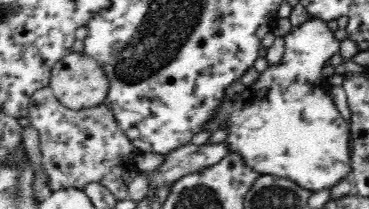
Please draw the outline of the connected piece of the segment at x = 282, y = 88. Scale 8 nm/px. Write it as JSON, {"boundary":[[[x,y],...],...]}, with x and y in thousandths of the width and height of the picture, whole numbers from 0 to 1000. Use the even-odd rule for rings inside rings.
{"boundary":[[[837,77],[813,120],[794,124],[767,177],[772,234],[745,311],[729,311],[702,349],[683,407],[640,455],[607,455],[596,502],[547,598],[547,636],[580,641],[593,622],[618,622],[610,675],[623,737],[650,746],[661,794],[672,794],[699,837],[740,837],[783,856],[835,914],[862,914],[900,895],[916,861],[951,828],[951,742],[943,727],[943,641],[954,627],[946,579],[927,560],[897,455],[897,397],[873,354],[889,282],[921,234],[921,191],[911,182],[889,105]]]}

